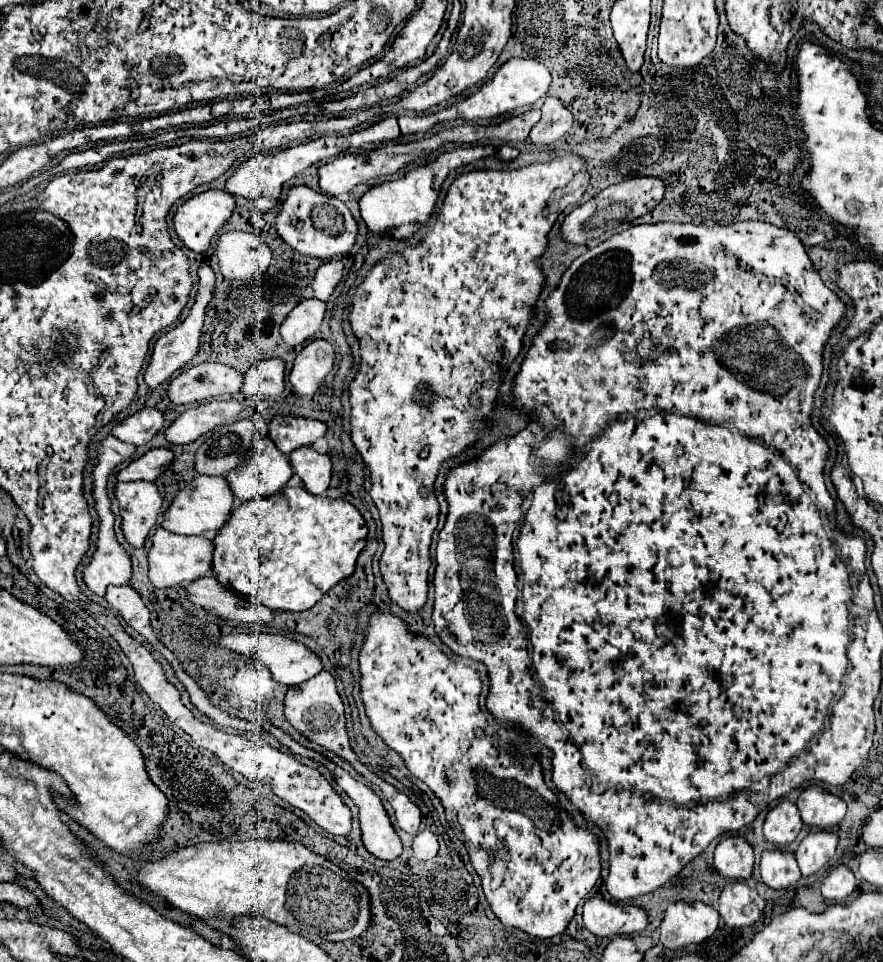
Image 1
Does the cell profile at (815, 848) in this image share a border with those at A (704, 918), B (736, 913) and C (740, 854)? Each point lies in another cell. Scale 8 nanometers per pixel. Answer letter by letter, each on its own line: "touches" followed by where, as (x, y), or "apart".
A: apart
B: apart
C: apart

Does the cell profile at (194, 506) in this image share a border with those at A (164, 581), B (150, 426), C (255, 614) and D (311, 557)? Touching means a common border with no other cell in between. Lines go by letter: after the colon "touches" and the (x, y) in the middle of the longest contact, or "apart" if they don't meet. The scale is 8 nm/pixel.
A: touches (179, 534)
B: apart
C: apart
D: touches (227, 519)

